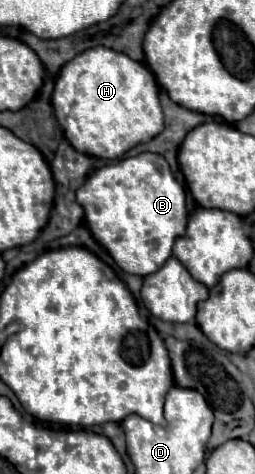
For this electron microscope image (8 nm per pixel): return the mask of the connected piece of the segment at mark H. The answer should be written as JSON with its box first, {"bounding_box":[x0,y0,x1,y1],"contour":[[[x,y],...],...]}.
{"bounding_box":[51,45,163,159],"contour":[[[103,45],[79,53],[61,69],[51,101],[69,143],[93,157],[117,159],[163,129],[155,75],[143,63]]]}

